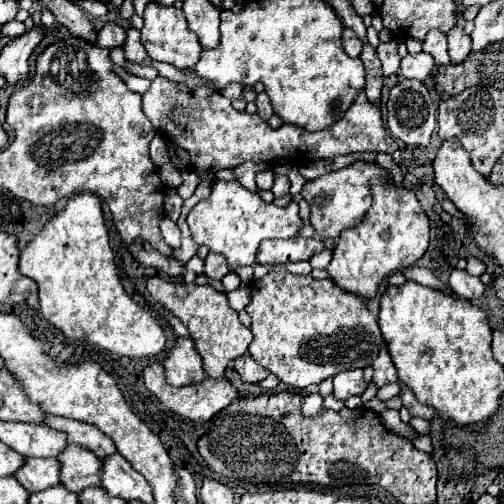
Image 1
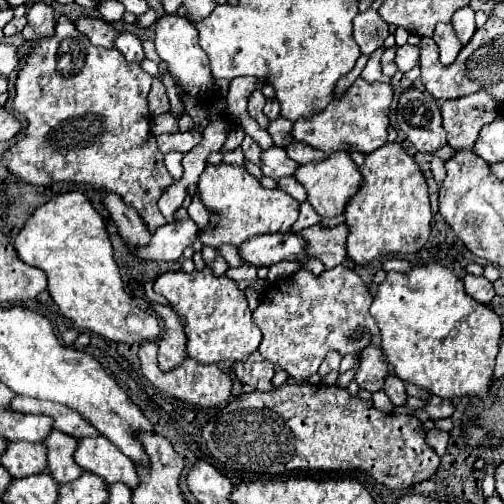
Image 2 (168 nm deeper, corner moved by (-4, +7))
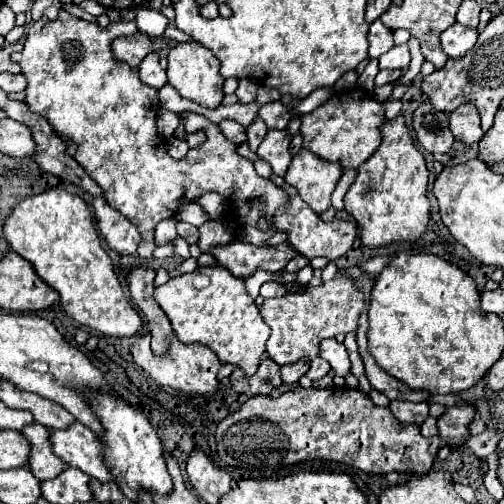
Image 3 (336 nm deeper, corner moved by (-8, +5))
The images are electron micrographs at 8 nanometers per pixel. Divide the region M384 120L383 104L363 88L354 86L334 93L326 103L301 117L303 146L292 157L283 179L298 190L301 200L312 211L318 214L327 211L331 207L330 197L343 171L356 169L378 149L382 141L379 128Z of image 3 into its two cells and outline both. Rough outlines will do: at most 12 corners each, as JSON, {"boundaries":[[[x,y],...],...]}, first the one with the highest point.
{"boundaries":[[[354,86],[301,117],[303,146],[343,171],[382,141],[383,104]],[[302,146],[283,179],[320,214],[343,169]]]}

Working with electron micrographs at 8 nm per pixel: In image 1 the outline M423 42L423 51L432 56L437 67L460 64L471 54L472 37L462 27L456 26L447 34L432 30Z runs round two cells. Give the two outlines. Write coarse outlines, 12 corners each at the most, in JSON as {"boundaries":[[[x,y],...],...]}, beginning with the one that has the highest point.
{"boundaries":[[[458,26],[447,32],[451,64],[471,54],[472,37]],[[428,32],[423,51],[437,67],[451,64],[447,34]]]}

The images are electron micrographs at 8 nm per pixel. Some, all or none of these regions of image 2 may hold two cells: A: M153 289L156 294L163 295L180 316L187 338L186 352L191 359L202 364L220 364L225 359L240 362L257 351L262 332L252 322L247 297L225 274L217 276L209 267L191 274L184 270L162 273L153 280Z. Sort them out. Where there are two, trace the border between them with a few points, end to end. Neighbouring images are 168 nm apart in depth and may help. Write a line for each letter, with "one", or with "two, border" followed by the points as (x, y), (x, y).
A: one

